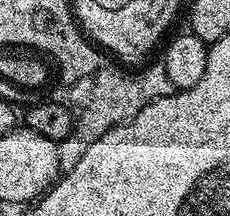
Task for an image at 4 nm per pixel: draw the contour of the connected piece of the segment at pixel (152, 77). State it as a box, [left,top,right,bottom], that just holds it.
[60,62,176,169]

